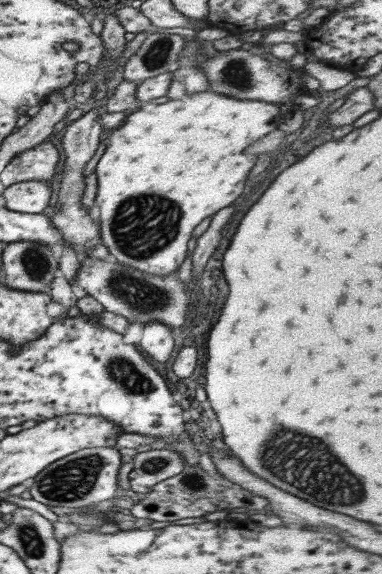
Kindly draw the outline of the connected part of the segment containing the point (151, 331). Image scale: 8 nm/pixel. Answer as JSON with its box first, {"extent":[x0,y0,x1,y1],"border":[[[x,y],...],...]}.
{"extent":[137,321,180,364],"border":[[[152,321],[144,325],[142,339],[137,345],[140,345],[142,351],[148,353],[150,359],[164,364],[173,359],[176,353],[176,341],[180,340],[168,325]]]}

